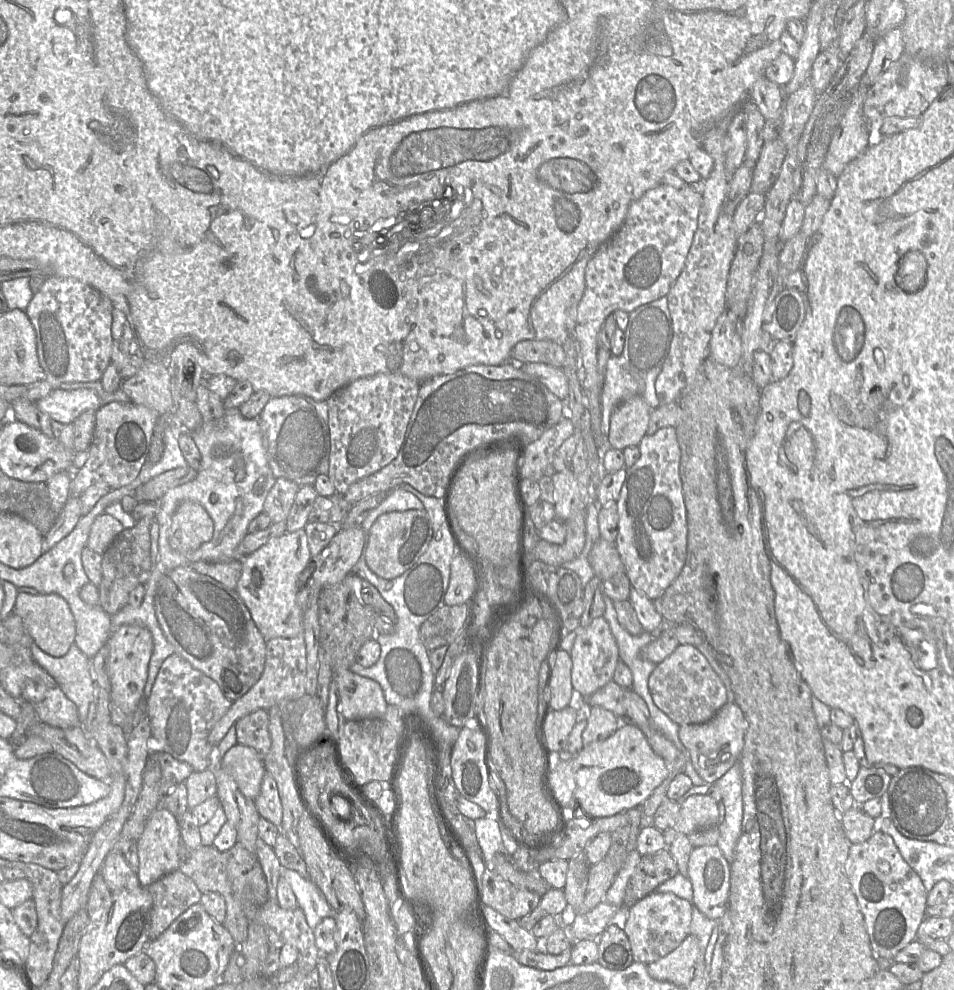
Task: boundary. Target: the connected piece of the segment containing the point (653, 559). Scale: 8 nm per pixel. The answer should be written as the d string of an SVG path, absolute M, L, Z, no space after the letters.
M668 426L653 435L645 435L640 444L640 457L626 469L626 478L617 499L618 534L615 541L625 573L631 587L655 600L673 583L680 574L687 556L687 511L680 476L681 451L677 441L676 429Z

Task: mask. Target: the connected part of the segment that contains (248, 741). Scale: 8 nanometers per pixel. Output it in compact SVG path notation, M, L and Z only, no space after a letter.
M259 709L240 718L235 723L237 742L253 748L261 758L264 758L271 747L268 726L269 715L264 709Z

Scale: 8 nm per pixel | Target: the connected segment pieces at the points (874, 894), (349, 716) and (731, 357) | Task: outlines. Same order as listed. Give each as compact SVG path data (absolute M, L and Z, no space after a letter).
M879 830L866 841L850 845L847 874L864 917L872 952L877 958L893 960L899 951L916 940L918 928L926 917L928 892L921 878L904 860L892 837Z
M349 669L333 674L333 681L338 689L338 711L347 721L383 719L388 704L376 681Z
M726 309L718 317L709 342L709 357L729 368L741 366L741 333L743 319L738 319Z

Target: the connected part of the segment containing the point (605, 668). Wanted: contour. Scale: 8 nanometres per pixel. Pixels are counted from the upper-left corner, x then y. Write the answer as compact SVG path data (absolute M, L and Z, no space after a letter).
M601 616L595 618L587 627L579 626L570 652L572 660L571 683L574 690L589 697L613 679L617 663L620 661L618 646L608 622Z

